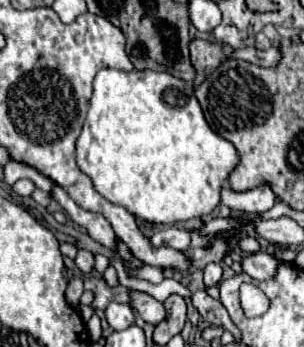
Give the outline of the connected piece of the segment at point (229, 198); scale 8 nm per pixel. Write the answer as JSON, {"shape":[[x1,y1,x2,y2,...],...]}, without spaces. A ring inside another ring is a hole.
{"shape":[[266,184,246,192,236,192,230,186,222,188,222,204,226,204,232,210,240,210,248,214,264,214,274,206,274,202,276,202,276,196]]}

